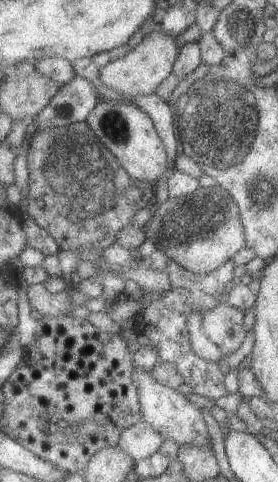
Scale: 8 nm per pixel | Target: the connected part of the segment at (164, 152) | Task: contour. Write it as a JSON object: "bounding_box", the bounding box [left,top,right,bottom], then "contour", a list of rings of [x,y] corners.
{"bounding_box":[88,101,168,184],"contour":[[[101,101],[88,116],[92,130],[100,140],[118,157],[126,172],[134,180],[156,184],[168,170],[168,150],[156,130],[153,118],[138,105],[117,101]]]}

